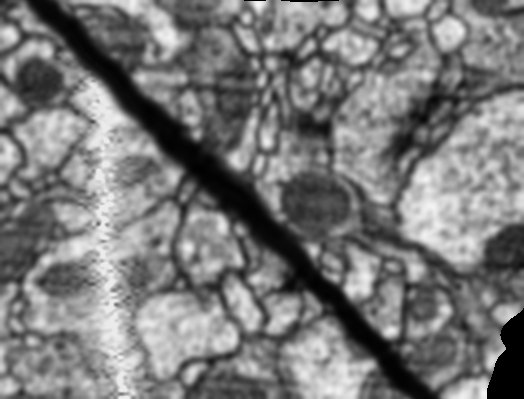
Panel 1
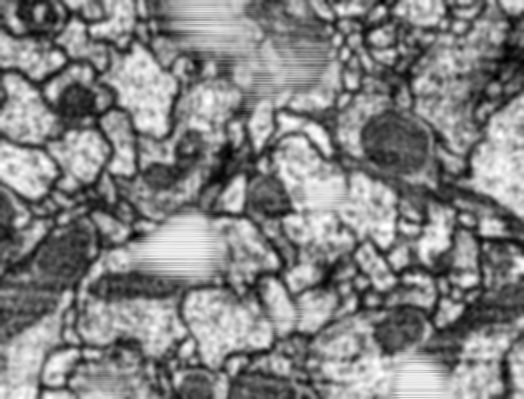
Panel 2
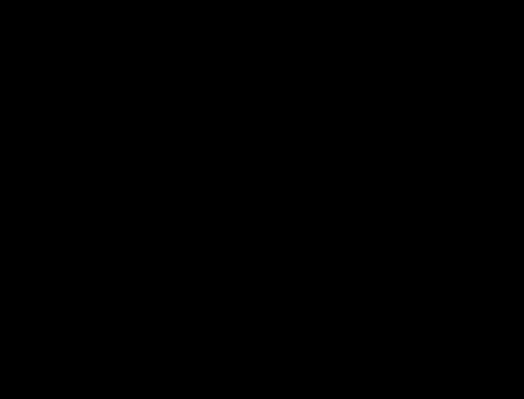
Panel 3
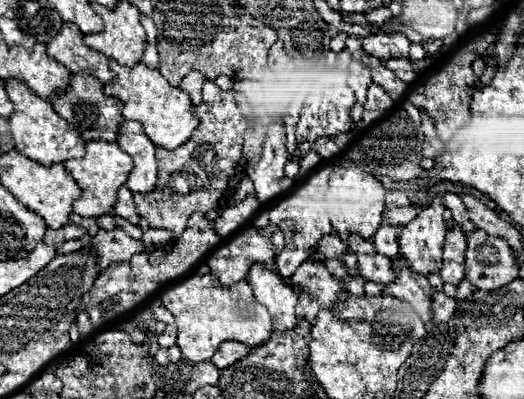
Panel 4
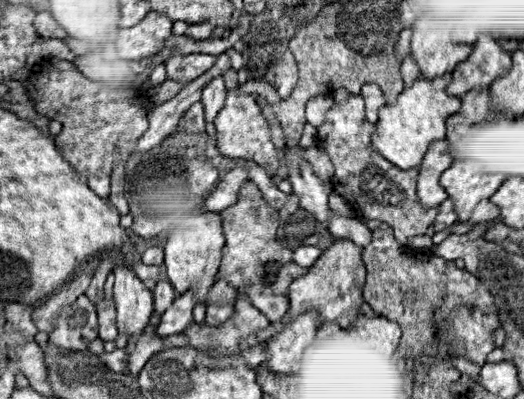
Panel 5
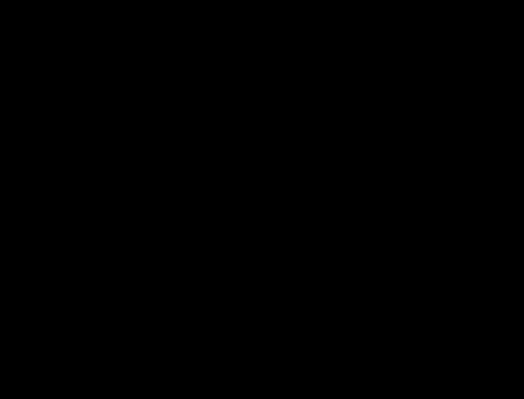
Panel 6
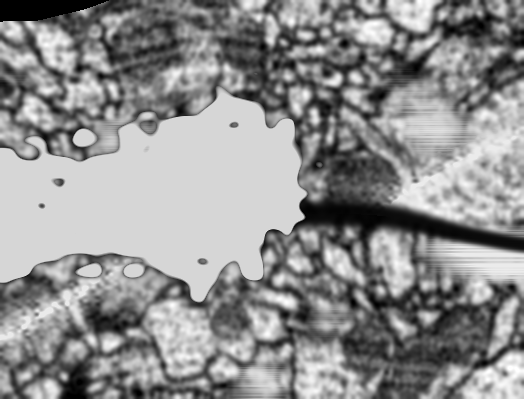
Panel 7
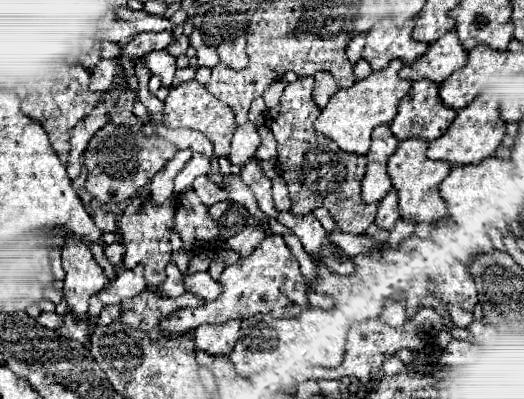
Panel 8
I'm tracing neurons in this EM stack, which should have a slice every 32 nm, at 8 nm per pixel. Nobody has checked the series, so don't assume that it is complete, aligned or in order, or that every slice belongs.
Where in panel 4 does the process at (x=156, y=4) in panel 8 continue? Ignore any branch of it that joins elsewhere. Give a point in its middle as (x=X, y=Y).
(x=378, y=16)

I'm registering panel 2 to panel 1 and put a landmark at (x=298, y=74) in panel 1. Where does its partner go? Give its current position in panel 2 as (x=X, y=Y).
(x=373, y=35)

